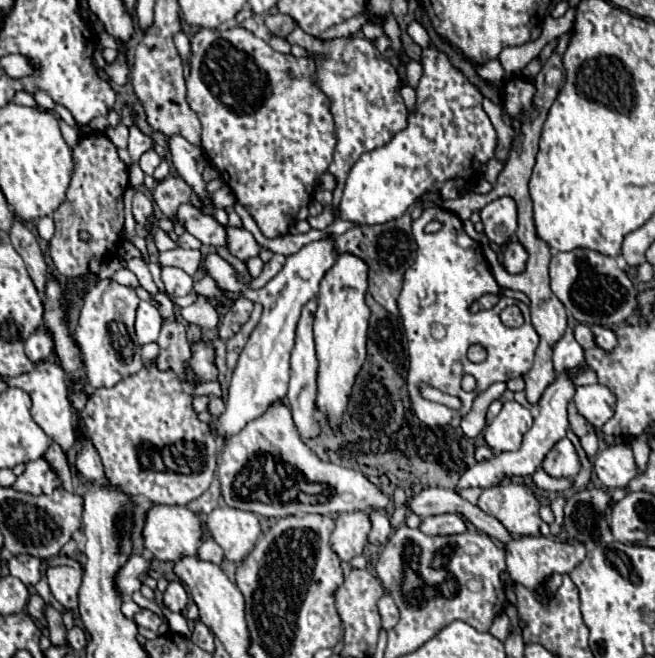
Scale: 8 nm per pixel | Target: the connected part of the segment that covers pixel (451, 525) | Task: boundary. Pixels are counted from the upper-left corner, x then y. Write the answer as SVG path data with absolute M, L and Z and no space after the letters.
M432 515L422 519L420 531L426 535L454 535L454 533L464 533L466 525L460 515Z

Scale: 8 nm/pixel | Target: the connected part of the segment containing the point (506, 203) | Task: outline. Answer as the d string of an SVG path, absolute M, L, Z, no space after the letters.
M500 197L480 211L484 233L496 245L504 245L516 231L516 203L510 197Z

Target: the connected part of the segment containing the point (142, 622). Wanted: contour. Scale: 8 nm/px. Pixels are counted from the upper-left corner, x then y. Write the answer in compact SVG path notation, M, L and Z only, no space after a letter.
M142 609L140 613L136 613L134 615L134 623L138 625L138 627L146 627L146 629L150 629L150 631L158 631L158 627L160 627L160 617L156 615L156 613L152 613L152 611L148 611L148 609Z

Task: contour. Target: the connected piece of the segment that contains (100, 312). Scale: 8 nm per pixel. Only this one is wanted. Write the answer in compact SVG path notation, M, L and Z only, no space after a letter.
M100 279L84 297L74 341L82 353L84 377L92 389L114 387L128 375L138 373L144 365L140 359L140 345L134 333L134 315L138 297L132 287L124 287L112 279Z

